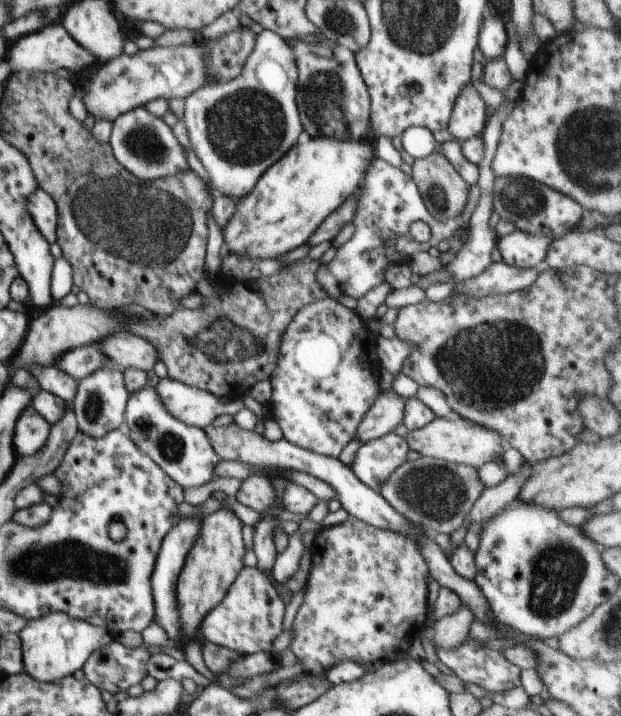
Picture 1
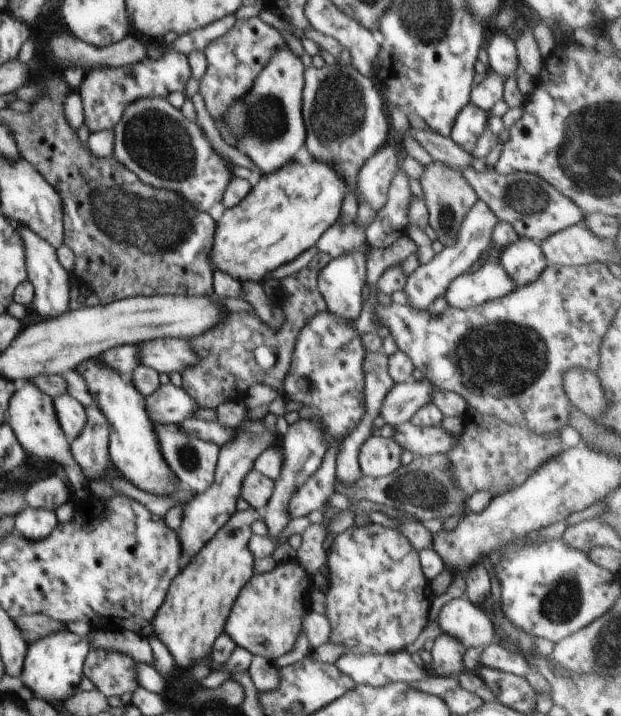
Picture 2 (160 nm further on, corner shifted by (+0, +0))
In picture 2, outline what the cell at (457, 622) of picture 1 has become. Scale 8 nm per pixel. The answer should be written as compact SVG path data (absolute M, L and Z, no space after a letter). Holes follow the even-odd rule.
M442 634L436 638L431 650L432 668L439 677L454 677L465 670L462 655L466 649L455 638Z

